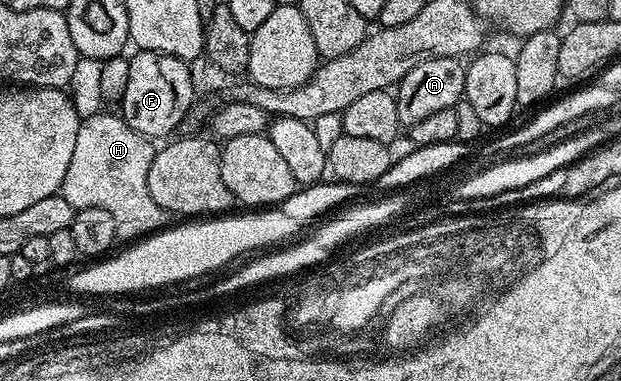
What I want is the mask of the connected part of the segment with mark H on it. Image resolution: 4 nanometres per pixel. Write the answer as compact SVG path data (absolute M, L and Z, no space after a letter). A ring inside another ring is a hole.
M101 110L78 125L76 150L72 150L72 162L68 162L60 194L76 210L108 210L116 221L119 241L134 242L165 229L168 214L156 206L156 202L152 202L152 194L148 194L148 170L155 151L156 144L151 137L132 130L121 115L114 113L113 116L108 110Z

